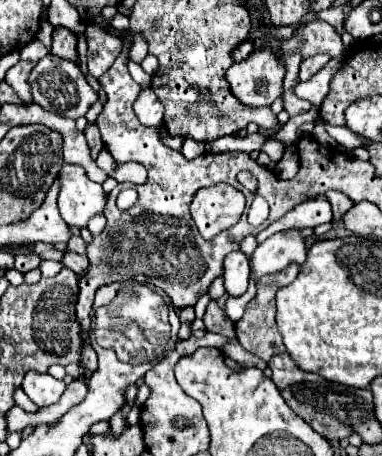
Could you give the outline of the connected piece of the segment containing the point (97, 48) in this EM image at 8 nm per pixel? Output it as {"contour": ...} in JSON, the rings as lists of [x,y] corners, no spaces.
{"contour":[[[91,24],[91,28],[85,28],[85,36],[87,36],[87,70],[91,76],[101,78],[123,50],[123,40],[107,34],[105,28],[95,24]]]}

